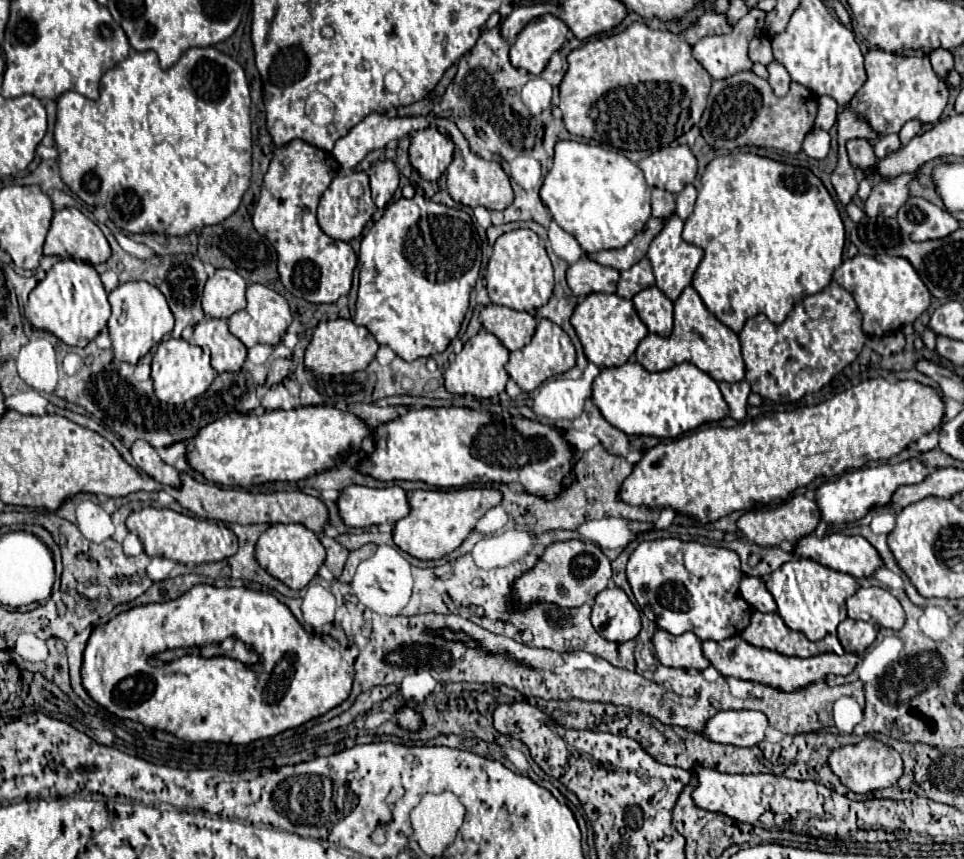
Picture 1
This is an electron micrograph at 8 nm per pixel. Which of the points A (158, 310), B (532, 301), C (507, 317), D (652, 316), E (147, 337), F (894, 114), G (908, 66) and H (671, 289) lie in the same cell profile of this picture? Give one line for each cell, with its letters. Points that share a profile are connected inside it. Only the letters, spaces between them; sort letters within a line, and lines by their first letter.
A E
B
C
D
F G
H

